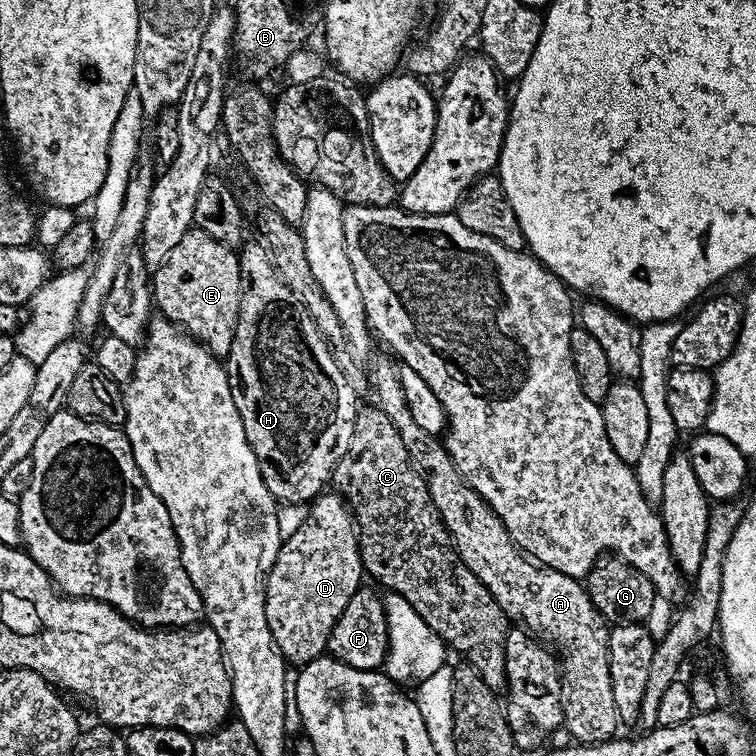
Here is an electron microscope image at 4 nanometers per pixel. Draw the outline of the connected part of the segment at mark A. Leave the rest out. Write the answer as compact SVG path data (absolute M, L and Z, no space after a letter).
M386 356L380 357L372 373L374 392L379 408L383 410L395 429L402 436L408 457L419 469L427 482L428 493L432 505L439 511L440 520L449 532L457 556L480 582L491 590L492 597L498 602L509 621L522 620L521 625L531 633L549 636L551 645L557 650L560 657L561 681L566 695L563 697L562 716L563 727L573 741L581 744L601 744L604 740L611 740L617 735L616 724L619 723L617 707L614 703L613 682L610 680L608 633L609 627L605 624L600 613L593 606L585 585L574 576L562 574L552 568L544 568L532 561L523 553L512 540L512 535L506 530L501 518L475 490L462 478L453 460L444 447L441 439L427 434L426 430L419 429L411 417L410 408L406 403L405 391L402 390L399 367Z

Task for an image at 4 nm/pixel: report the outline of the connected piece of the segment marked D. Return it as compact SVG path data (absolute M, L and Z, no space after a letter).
M321 494L307 505L308 517L281 543L264 586L264 609L272 641L289 665L303 666L325 655L330 630L334 630L346 602L362 587L360 576L365 575L356 521L343 496L328 495Z

